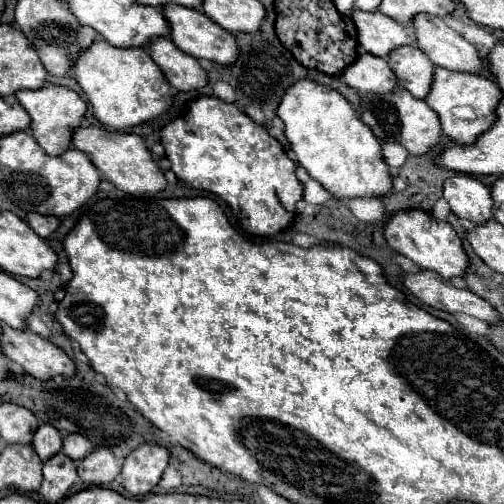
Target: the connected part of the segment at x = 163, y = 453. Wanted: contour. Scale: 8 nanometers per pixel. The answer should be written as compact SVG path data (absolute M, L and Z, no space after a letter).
M139 445L133 449L123 463L121 477L123 487L133 495L147 495L161 479L163 469L167 467L169 451L161 445Z

